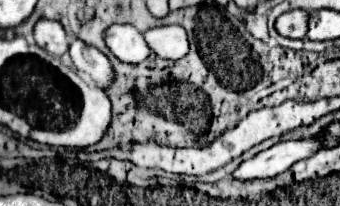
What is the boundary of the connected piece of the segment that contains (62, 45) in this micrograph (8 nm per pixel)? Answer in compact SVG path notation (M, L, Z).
M40 20L34 28L34 38L36 38L38 46L42 46L46 52L50 52L58 58L64 56L70 48L64 26L54 20Z

